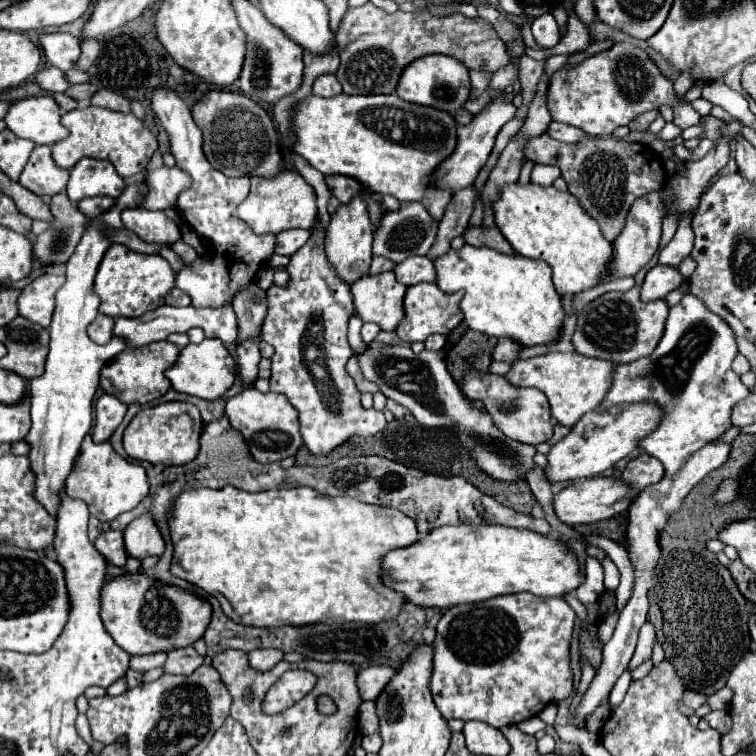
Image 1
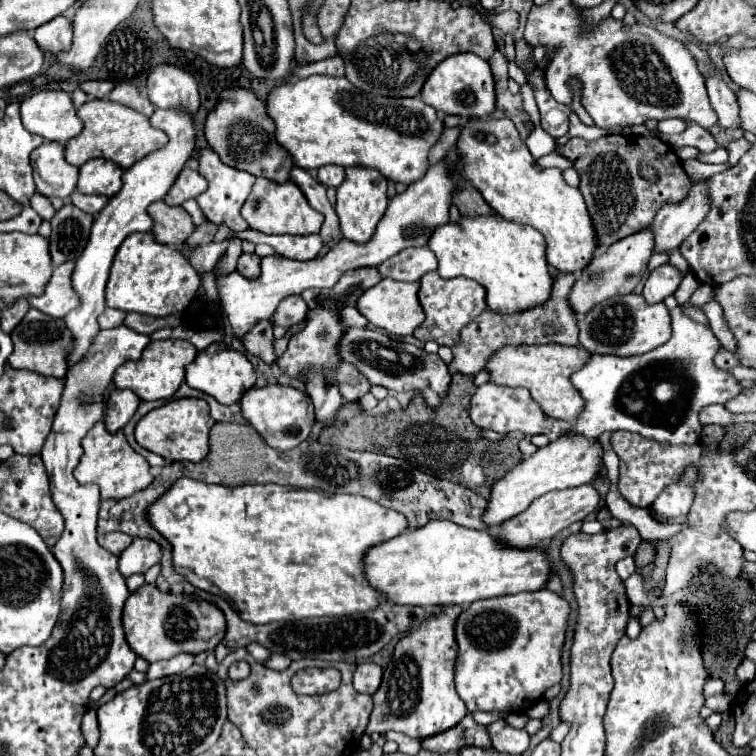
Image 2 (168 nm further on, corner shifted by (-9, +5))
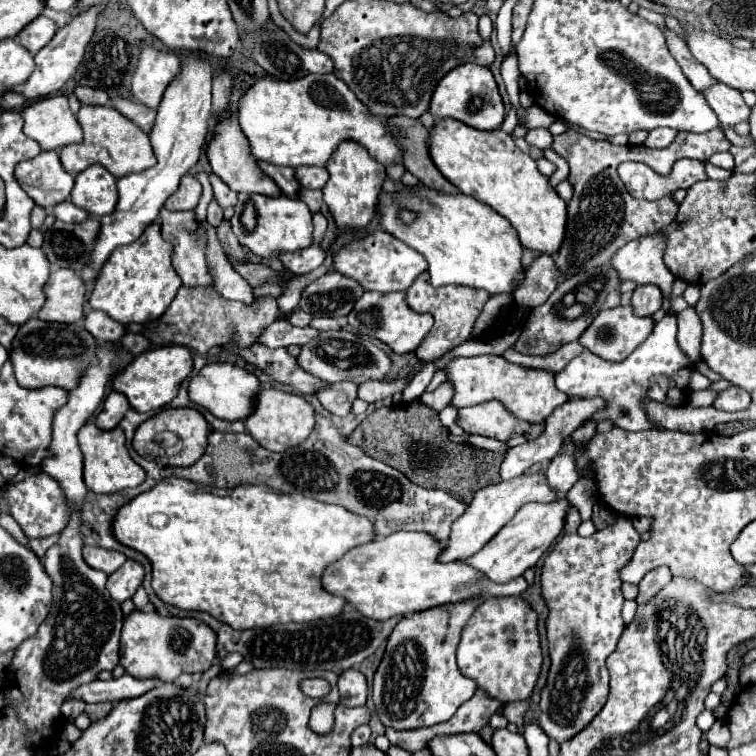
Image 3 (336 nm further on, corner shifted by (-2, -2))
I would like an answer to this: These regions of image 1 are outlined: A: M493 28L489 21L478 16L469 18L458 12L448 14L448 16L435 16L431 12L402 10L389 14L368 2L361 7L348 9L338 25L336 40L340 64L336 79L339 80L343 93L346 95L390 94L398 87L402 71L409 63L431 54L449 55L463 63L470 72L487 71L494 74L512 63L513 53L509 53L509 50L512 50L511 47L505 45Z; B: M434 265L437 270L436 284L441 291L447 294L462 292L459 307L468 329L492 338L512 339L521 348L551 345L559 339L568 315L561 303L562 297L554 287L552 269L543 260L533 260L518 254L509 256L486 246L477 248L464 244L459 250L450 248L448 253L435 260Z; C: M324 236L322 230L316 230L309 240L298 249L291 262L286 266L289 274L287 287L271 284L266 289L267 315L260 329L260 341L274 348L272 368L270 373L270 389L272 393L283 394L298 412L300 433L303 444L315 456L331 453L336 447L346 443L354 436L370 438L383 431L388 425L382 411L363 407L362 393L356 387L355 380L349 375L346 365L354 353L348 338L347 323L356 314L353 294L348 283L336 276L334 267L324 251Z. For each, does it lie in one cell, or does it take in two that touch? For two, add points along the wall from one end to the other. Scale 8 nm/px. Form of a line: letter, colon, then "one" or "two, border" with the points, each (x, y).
A: one
B: one
C: one

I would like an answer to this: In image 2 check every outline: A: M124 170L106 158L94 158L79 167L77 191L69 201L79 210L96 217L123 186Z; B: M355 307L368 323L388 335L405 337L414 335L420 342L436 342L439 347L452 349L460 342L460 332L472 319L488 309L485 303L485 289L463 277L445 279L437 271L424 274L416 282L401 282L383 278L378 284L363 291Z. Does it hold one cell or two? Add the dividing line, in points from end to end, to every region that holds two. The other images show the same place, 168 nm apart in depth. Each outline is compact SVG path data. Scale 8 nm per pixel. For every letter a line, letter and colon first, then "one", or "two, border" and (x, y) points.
A: two, border (77, 191), (86, 194), (103, 194), (108, 198)
B: two, border (419, 281), (417, 298), (424, 312), (424, 319), (413, 332), (414, 334)

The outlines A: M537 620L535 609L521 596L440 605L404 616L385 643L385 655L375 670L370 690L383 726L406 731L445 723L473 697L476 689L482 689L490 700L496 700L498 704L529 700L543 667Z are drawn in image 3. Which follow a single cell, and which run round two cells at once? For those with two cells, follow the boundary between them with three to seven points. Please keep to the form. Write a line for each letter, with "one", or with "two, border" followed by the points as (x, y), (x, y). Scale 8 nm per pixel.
A: two, border (482, 600), (462, 627), (455, 649), (455, 661), (458, 670), (478, 688)

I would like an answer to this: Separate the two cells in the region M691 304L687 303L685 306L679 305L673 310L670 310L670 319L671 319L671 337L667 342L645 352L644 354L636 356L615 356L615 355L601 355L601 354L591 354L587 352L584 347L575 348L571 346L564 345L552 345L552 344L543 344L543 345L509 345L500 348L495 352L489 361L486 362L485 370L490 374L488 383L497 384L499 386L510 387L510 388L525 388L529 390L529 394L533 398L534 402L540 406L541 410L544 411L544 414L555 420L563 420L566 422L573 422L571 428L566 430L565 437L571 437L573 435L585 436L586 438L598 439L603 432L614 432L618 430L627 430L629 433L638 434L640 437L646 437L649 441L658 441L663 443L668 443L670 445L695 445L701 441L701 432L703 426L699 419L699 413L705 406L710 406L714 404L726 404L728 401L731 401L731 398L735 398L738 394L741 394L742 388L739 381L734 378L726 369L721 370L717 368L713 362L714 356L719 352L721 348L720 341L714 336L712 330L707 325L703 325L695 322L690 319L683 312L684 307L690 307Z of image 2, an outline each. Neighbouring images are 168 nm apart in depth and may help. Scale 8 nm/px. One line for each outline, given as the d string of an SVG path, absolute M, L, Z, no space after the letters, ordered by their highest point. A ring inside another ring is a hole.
M687 303L685 306L679 305L673 310L670 310L670 319L671 319L671 337L667 342L645 352L644 354L636 355L636 356L615 356L615 355L601 355L601 354L591 354L588 357L588 362L584 363L584 366L580 367L580 370L573 372L570 375L570 380L572 381L572 386L580 393L581 398L584 400L584 409L581 410L581 414L578 416L576 421L573 421L573 425L571 428L566 430L565 437L571 437L573 435L585 436L586 438L598 439L603 432L614 432L618 430L627 430L629 433L638 434L640 437L646 437L649 441L658 441L663 443L668 443L670 445L695 445L701 441L701 432L703 430L703 426L699 419L699 413L705 406L710 406L714 404L726 404L728 401L731 401L731 398L735 398L738 394L741 394L742 388L740 386L739 381L734 378L726 369L721 370L721 368L717 368L715 363L713 362L714 356L717 352L719 352L719 348L721 348L720 341L718 338L714 336L712 330L707 325L703 325L695 322L690 319L683 312L684 307L690 307L691 304Z
M509 345L495 352L486 362L485 370L490 374L488 383L510 388L525 388L544 414L555 420L576 421L584 409L584 400L570 380L573 372L580 370L591 353L584 347L564 345Z

